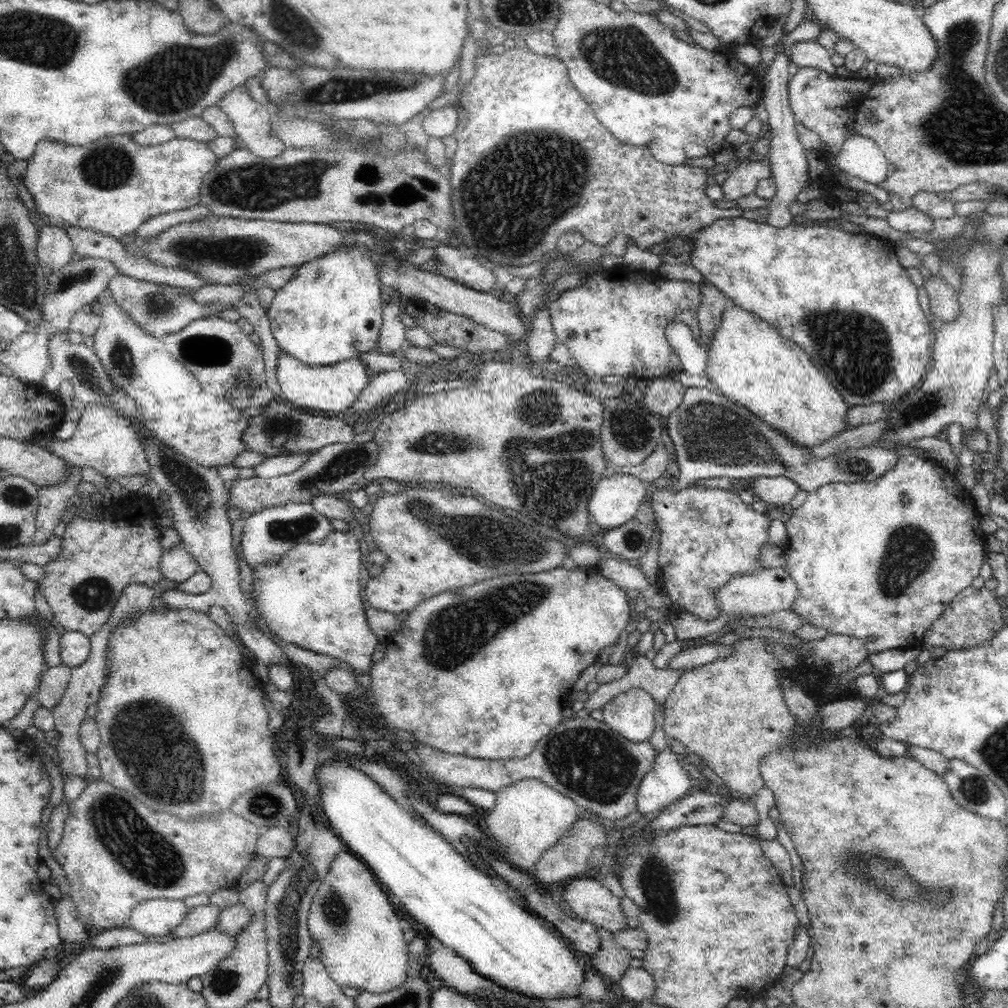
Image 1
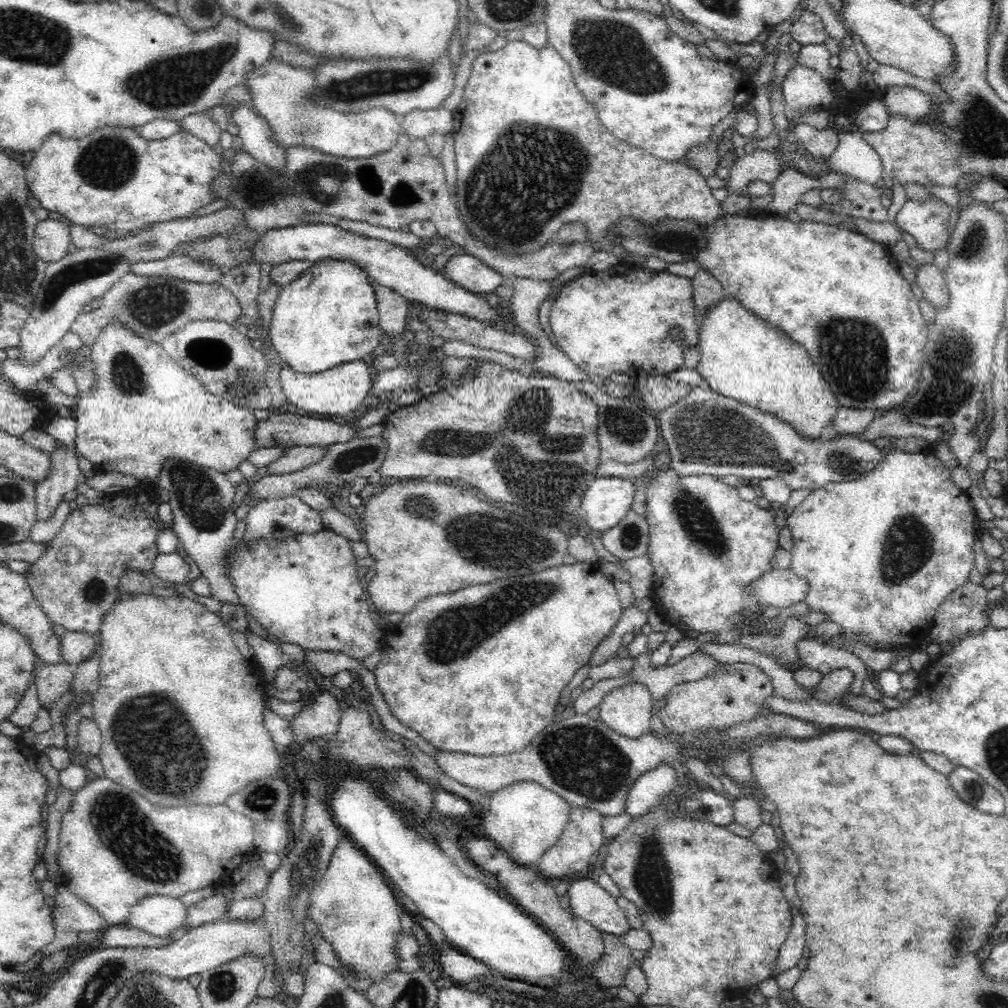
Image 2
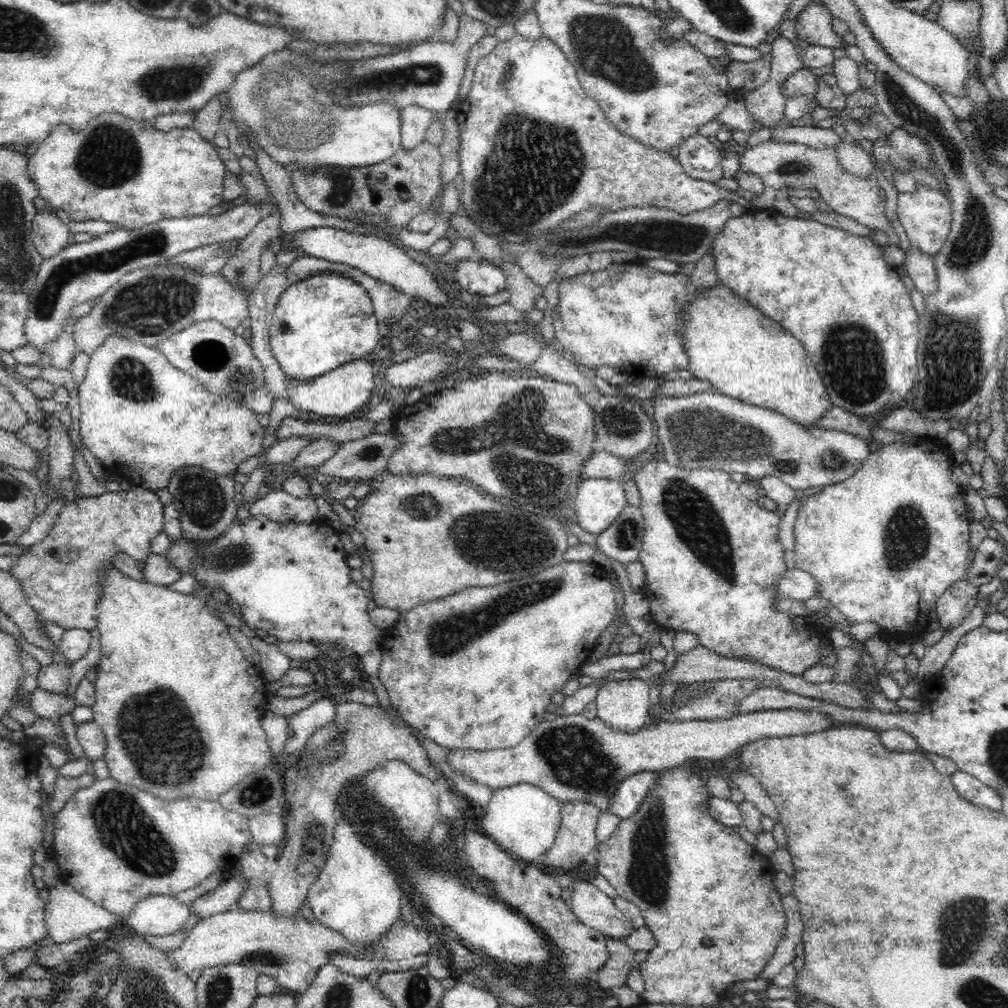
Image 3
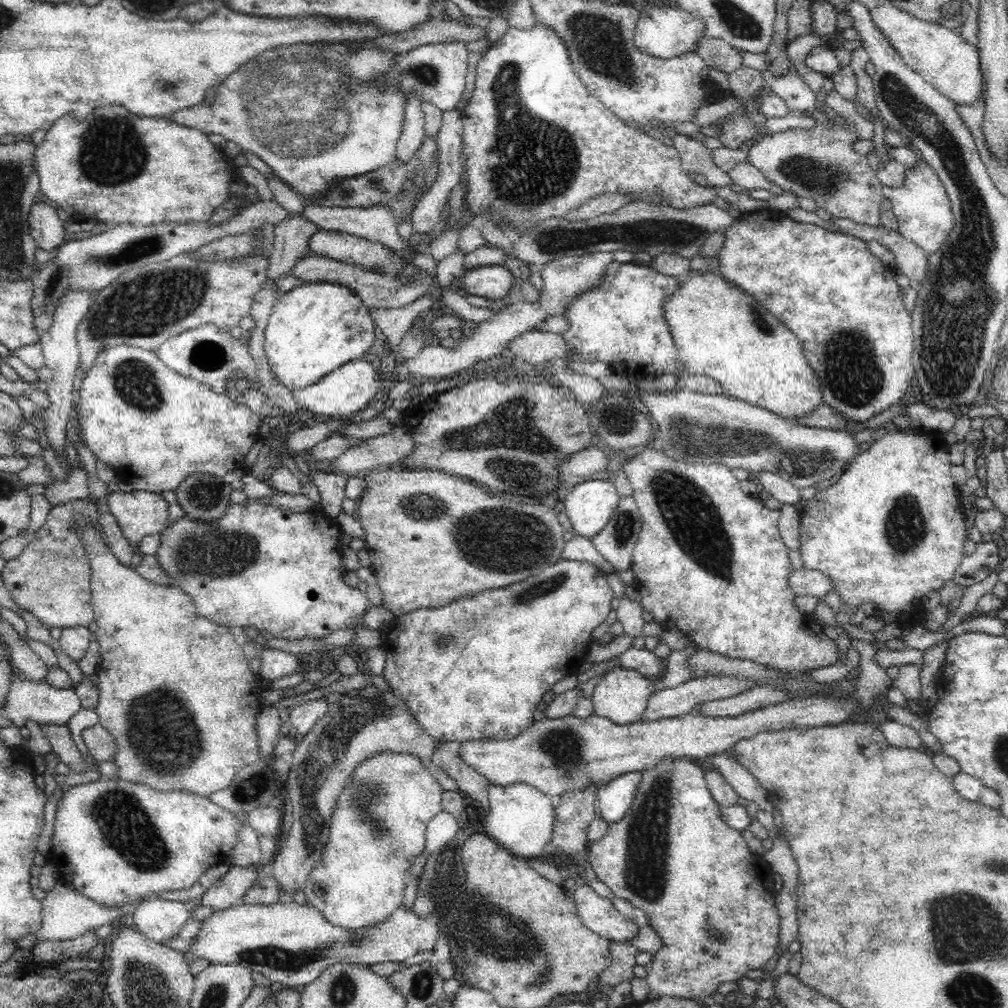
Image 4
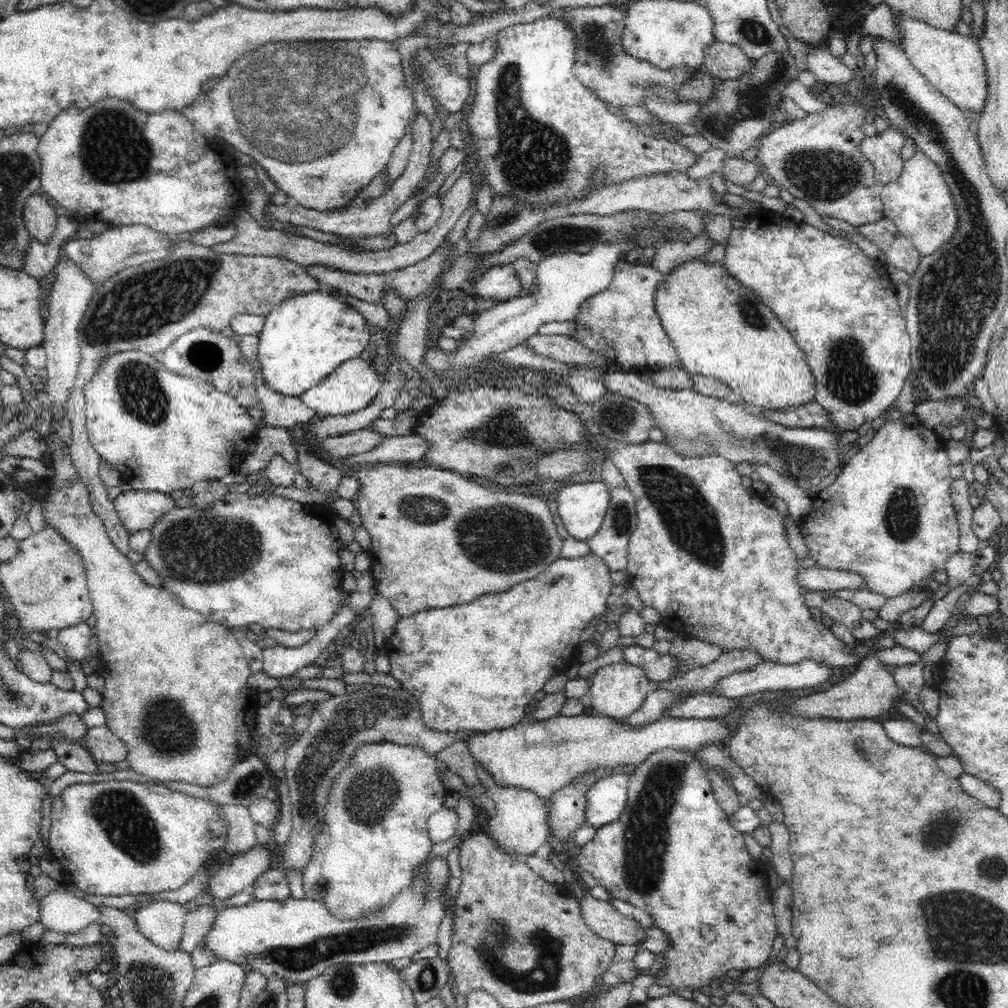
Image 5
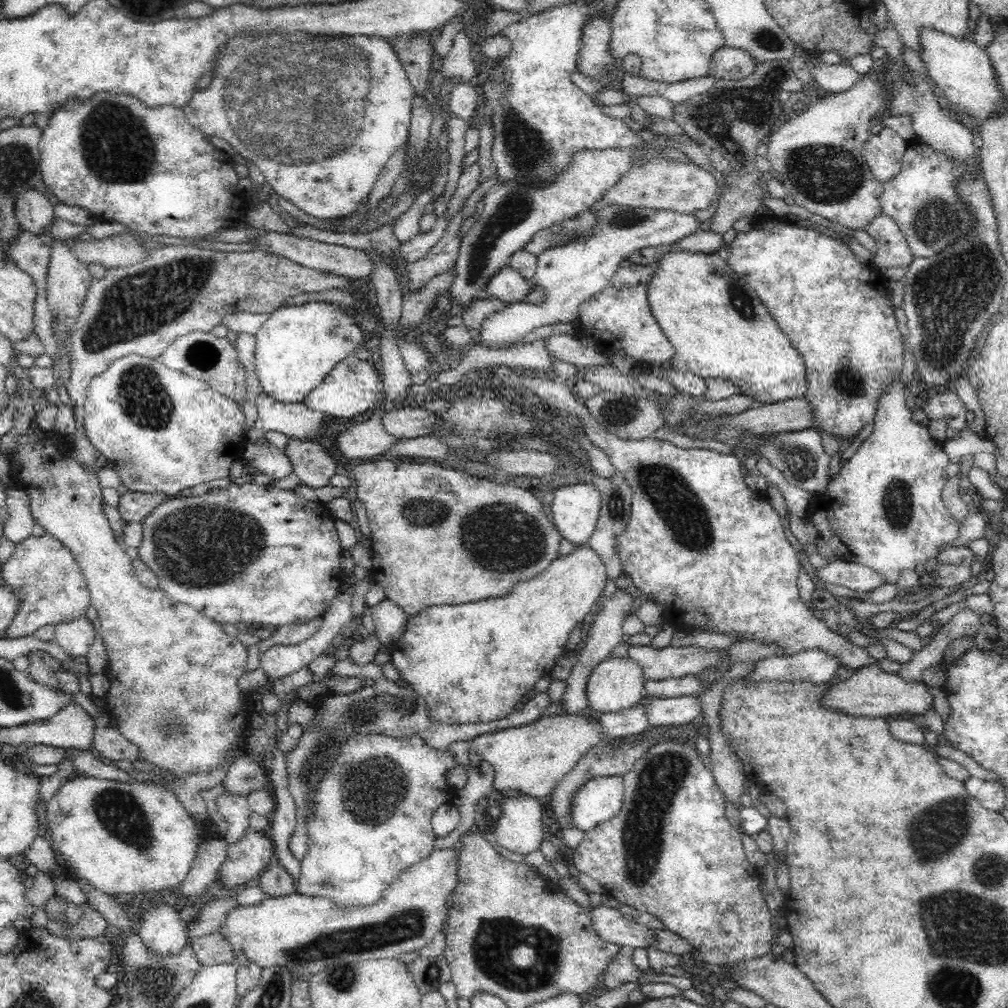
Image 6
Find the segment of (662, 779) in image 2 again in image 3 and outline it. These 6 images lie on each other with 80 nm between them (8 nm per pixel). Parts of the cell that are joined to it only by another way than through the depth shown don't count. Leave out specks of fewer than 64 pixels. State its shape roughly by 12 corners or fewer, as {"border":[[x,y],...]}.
{"border":[[657,772],[623,779],[612,792],[609,810],[630,818],[643,803]]}

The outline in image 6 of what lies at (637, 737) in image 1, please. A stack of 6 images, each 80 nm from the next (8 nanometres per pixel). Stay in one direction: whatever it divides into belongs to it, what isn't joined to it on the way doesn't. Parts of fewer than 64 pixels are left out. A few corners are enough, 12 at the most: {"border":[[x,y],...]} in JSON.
{"border":[[625,654],[605,658],[587,680],[589,707],[634,708],[646,696],[642,667]]}

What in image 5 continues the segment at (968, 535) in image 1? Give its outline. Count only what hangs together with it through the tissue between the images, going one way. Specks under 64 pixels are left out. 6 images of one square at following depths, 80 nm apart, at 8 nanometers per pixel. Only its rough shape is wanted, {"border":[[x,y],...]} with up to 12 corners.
{"border":[[888,412],[800,520],[886,599],[960,554],[945,441]]}

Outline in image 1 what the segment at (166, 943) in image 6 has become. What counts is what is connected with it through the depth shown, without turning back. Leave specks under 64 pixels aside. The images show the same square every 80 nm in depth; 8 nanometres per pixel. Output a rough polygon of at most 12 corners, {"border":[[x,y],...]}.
{"border":[[184,901],[138,903],[128,926],[144,937],[162,937],[182,924]]}

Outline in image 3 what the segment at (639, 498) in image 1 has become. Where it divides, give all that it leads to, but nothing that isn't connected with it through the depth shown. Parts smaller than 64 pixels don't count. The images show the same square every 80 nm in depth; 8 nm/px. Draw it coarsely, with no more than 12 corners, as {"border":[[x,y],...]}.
{"border":[[584,479],[578,524],[595,535],[628,506],[617,479]]}

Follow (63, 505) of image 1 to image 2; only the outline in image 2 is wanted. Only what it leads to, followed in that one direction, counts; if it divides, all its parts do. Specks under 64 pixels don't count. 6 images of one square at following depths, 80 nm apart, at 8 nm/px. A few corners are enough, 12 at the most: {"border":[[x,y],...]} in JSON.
{"border":[[58,441],[52,468],[35,484],[36,523],[75,495],[77,456]]}

